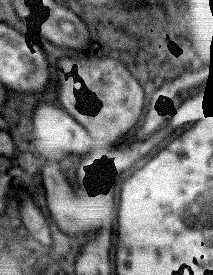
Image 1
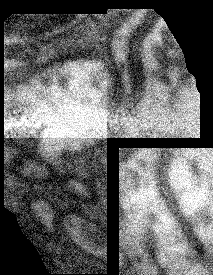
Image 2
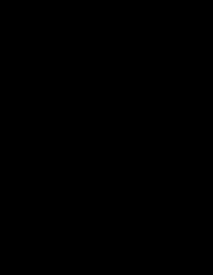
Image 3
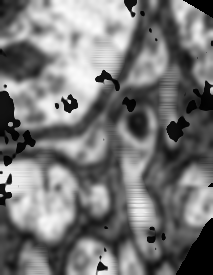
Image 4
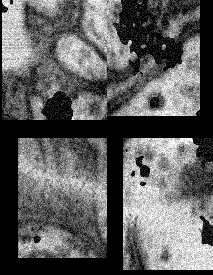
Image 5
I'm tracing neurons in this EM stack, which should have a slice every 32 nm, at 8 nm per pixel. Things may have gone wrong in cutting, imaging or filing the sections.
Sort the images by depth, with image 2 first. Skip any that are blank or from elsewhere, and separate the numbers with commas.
2, 5, 1, 4

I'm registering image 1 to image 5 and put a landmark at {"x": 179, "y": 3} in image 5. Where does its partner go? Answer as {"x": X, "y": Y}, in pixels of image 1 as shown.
{"x": 166, "y": 68}

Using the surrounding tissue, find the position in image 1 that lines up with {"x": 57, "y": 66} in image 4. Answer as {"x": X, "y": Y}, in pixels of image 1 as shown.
{"x": 173, "y": 224}

